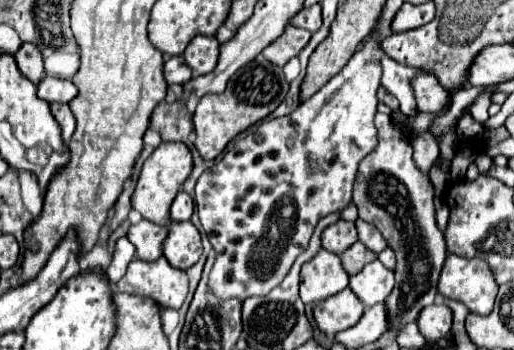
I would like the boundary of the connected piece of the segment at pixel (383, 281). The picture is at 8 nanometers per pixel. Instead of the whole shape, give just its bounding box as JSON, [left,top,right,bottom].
[350,260,394,306]

